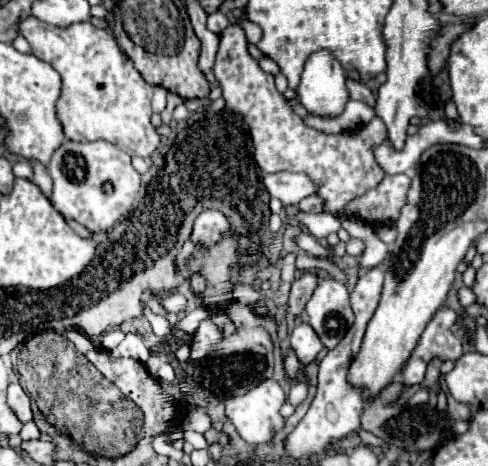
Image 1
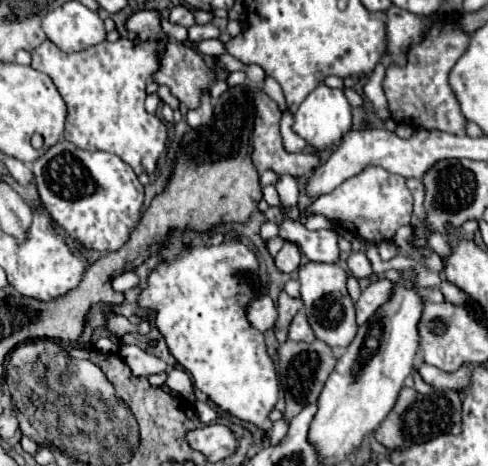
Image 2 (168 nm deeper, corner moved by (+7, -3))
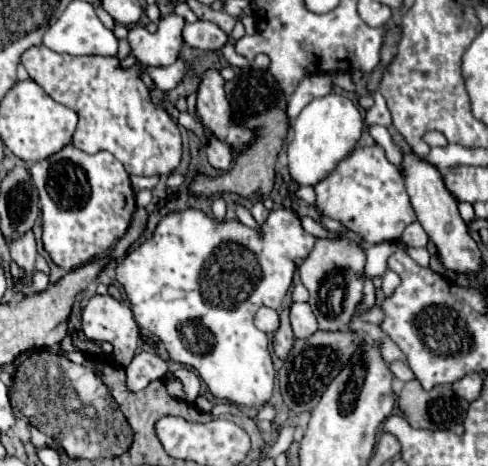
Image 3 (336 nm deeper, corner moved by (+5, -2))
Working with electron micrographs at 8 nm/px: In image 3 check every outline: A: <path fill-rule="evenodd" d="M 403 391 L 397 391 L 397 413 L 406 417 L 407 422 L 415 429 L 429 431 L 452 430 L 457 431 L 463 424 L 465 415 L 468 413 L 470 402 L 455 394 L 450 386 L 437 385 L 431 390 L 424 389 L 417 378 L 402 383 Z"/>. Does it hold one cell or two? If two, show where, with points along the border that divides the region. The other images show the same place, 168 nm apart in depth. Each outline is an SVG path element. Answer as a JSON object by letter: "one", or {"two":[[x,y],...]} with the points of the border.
{"A":"one"}

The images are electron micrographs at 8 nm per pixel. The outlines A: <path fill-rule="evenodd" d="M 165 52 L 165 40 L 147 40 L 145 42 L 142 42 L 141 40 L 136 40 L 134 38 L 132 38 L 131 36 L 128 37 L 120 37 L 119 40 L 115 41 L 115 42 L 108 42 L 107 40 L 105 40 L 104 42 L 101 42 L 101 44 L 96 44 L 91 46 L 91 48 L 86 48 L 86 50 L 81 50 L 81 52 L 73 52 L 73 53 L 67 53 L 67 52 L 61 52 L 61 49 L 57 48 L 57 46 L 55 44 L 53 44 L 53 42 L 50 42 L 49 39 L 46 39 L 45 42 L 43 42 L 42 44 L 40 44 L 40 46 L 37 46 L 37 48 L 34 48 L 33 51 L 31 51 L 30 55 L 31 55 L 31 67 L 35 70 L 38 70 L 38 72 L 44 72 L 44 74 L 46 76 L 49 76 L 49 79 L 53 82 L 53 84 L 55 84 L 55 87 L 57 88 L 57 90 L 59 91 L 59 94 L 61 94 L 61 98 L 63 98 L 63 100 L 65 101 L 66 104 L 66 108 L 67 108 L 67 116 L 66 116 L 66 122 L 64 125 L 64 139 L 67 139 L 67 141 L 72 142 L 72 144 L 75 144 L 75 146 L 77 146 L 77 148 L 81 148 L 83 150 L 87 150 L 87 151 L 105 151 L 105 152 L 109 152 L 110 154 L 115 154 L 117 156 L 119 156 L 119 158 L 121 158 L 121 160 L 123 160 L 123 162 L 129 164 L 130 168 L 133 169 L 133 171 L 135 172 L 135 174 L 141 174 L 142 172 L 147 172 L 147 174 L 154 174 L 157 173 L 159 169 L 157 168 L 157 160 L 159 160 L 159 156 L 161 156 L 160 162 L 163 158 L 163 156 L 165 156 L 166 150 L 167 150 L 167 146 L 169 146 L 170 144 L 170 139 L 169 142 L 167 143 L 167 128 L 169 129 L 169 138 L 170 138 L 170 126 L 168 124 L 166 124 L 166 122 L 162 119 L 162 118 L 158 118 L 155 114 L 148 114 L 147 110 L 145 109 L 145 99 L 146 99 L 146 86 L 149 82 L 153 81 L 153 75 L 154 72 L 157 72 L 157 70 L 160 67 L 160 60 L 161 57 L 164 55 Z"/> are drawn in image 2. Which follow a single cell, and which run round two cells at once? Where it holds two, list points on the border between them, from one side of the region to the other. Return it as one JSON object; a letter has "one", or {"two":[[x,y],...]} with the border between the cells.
{"A":"one"}

